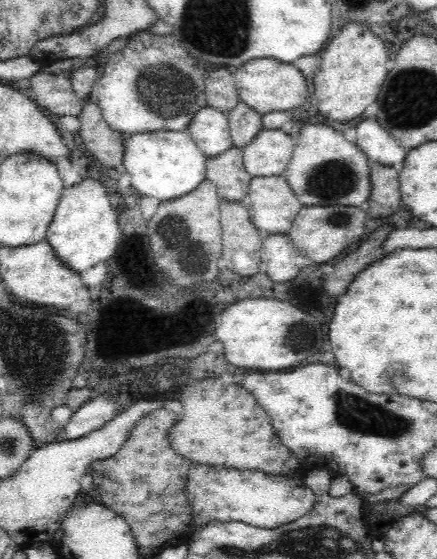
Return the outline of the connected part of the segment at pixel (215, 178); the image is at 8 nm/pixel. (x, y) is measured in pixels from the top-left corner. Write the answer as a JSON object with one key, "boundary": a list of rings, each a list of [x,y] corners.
{"boundary":[[[236,146],[219,156],[207,158],[206,177],[216,186],[221,199],[241,201],[248,193],[251,177],[243,164],[243,151]]]}

